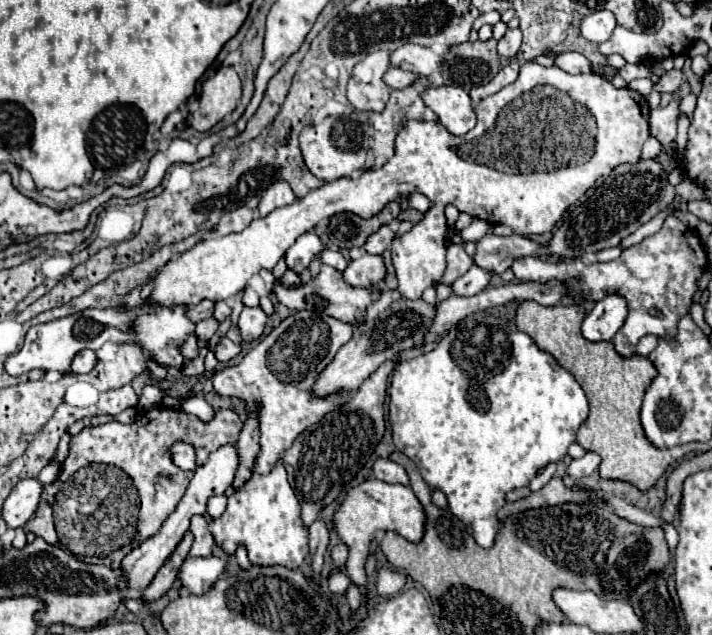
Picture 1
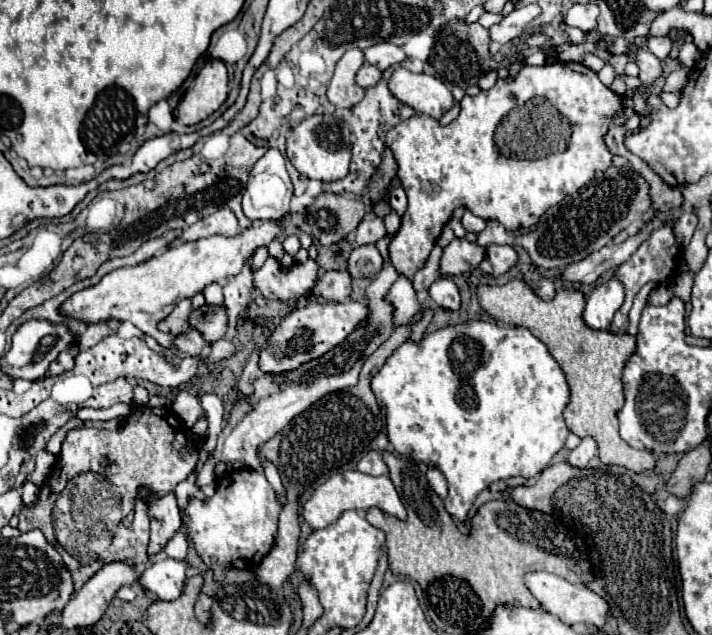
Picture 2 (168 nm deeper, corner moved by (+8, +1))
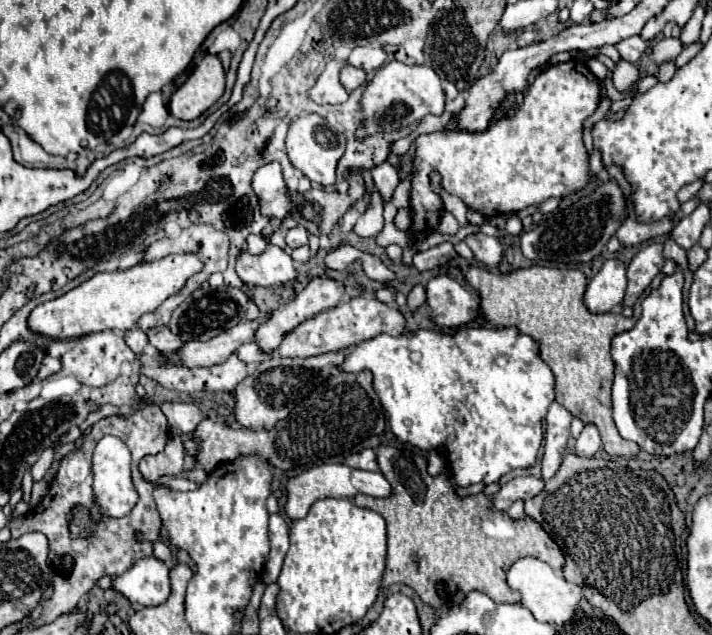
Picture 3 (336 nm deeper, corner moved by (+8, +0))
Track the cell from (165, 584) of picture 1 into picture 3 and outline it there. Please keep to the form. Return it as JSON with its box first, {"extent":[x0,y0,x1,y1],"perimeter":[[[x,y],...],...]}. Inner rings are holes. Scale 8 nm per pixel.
{"extent":[140,435,184,487],"perimeter":[[[172,435],[162,453],[144,457],[140,461],[142,477],[148,483],[152,483],[154,487],[162,487],[160,477],[164,477],[164,475],[178,477],[178,475],[182,475],[182,471],[184,471],[184,447],[182,447],[180,435]]]}

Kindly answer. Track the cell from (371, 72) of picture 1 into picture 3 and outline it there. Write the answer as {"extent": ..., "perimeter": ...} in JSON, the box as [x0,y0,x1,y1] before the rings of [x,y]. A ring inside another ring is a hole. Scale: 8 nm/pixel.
{"extent":[310,59,350,105],"perimeter":[[[332,59],[326,65],[324,73],[316,81],[316,85],[310,89],[312,101],[316,101],[318,105],[340,105],[350,97],[338,77],[338,73],[344,65],[346,65],[346,61],[342,61],[342,59]]]}

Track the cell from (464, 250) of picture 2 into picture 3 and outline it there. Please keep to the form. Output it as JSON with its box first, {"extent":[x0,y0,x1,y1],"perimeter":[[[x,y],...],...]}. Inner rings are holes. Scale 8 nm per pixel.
{"extent":[414,241,458,271],"perimeter":[[[446,241],[434,249],[416,253],[414,255],[414,267],[418,271],[428,271],[434,267],[442,267],[442,265],[446,265],[446,259],[456,259],[456,257],[458,257],[458,253],[454,251],[454,245]]]}

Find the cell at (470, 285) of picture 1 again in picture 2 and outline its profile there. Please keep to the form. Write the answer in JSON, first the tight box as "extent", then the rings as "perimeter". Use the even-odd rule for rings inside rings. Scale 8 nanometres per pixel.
{"extent":[430,278,460,310],"perimeter":[[[438,278],[432,286],[430,286],[430,298],[444,310],[458,310],[460,308],[460,292],[456,288],[456,284],[450,278]]]}

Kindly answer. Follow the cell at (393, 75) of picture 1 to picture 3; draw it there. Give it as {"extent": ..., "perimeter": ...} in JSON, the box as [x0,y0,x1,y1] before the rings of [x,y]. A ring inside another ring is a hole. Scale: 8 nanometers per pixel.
{"extent":[340,65,366,91],"perimeter":[[[346,65],[346,67],[340,71],[340,81],[342,81],[342,85],[344,85],[348,91],[354,91],[356,87],[360,87],[360,85],[366,83],[366,71],[364,71],[364,69],[354,69],[352,65]]]}

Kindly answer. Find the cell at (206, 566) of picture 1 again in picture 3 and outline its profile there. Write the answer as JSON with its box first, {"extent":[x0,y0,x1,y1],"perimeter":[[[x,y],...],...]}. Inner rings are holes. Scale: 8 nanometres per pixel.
{"extent":[114,557,170,605],"perimeter":[[[156,557],[136,561],[124,575],[114,579],[114,587],[132,603],[160,605],[170,597],[170,567]]]}

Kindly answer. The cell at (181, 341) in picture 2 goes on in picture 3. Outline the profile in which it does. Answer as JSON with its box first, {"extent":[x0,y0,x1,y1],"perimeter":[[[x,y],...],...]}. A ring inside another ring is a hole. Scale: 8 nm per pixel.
{"extent":[148,327,184,353],"perimeter":[[[168,327],[148,331],[148,339],[150,339],[150,345],[156,347],[160,353],[172,353],[174,349],[182,349],[184,345],[184,341],[180,337],[174,337],[174,333],[170,333]]]}

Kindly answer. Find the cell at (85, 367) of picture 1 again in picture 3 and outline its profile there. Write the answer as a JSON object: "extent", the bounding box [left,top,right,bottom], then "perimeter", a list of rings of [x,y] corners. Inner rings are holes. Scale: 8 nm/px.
{"extent":[38,357,62,379],"perimeter":[[[46,357],[46,359],[42,361],[42,367],[40,367],[40,371],[38,371],[38,377],[40,377],[40,379],[46,379],[46,377],[58,373],[60,369],[62,369],[62,361],[60,361],[60,359]]]}

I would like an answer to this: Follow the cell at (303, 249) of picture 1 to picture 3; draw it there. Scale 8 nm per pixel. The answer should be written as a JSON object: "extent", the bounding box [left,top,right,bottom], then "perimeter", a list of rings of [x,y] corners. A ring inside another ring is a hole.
{"extent":[286,227,308,249],"perimeter":[[[296,227],[296,229],[290,229],[288,233],[286,233],[286,243],[288,243],[288,247],[292,247],[292,249],[296,249],[296,247],[300,247],[300,245],[306,245],[308,243],[308,231],[304,229],[304,227]]]}

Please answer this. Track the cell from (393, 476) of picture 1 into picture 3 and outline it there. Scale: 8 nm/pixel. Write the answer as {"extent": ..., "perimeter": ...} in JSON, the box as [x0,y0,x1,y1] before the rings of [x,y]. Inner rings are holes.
{"extent":[346,449,378,471],"perimeter":[[[364,449],[360,453],[354,453],[346,459],[348,467],[362,469],[362,471],[378,471],[378,461],[376,461],[376,451],[374,449]]]}

